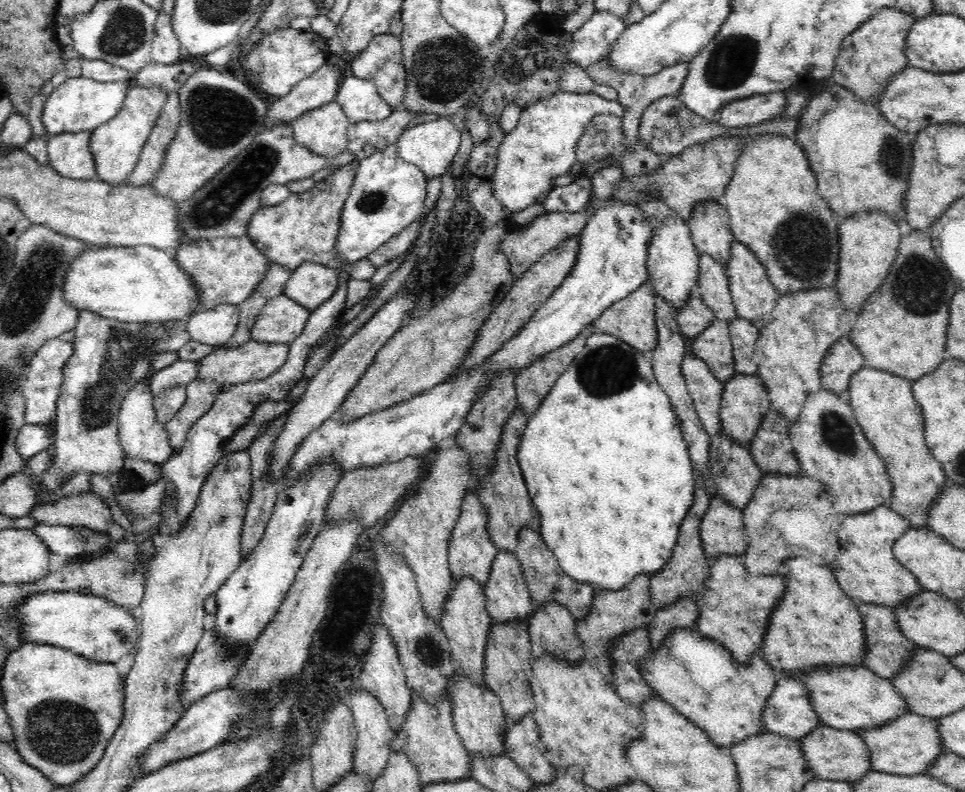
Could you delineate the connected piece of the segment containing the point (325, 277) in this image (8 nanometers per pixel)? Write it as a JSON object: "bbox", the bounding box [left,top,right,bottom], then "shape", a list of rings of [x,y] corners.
{"bbox":[283,261,338,311],"shape":[[[304,261],[290,275],[283,294],[310,311],[326,302],[338,286],[337,271],[310,261]]]}

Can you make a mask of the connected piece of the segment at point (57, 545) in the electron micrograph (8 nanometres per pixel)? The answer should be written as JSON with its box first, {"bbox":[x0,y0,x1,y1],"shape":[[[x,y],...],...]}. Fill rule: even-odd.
{"bbox":[31,523,96,558],"shape":[[[38,523],[31,529],[34,534],[38,535],[38,538],[46,542],[52,554],[62,554],[69,558],[82,554],[94,554],[96,544],[80,539],[80,535],[70,526]]]}

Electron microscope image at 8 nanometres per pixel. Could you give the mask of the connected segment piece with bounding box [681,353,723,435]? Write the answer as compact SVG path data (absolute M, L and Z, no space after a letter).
M684 353L681 364L684 380L691 394L697 415L709 435L723 430L719 415L723 382L694 353Z

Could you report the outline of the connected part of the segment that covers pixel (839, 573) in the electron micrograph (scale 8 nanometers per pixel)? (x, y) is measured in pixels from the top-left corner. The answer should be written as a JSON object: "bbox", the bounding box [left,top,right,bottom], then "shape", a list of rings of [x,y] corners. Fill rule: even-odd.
{"bbox":[828,505,924,608],"shape":[[[888,505],[877,506],[867,513],[847,515],[839,524],[837,535],[842,550],[836,562],[832,562],[828,568],[834,572],[840,589],[855,601],[856,606],[876,604],[896,608],[908,602],[908,597],[924,592],[918,579],[892,553],[892,546],[898,542],[897,538],[910,527],[910,522]]]}

